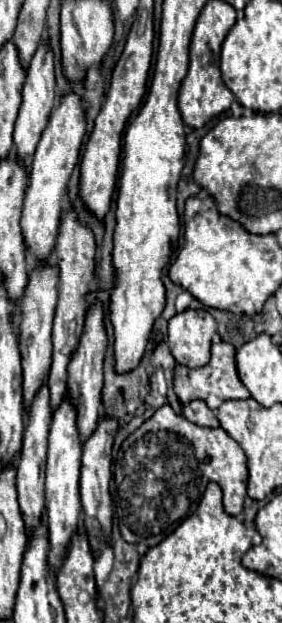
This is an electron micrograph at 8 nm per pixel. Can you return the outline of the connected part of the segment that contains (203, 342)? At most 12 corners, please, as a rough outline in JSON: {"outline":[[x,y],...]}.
{"outline":[[184,310],[168,322],[176,362],[198,368],[210,362],[216,320]]}

